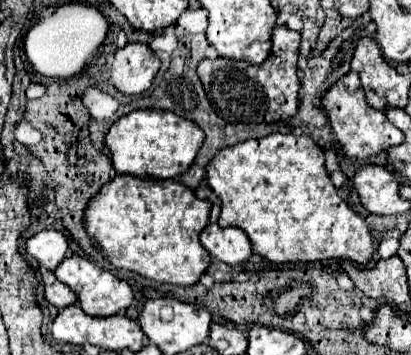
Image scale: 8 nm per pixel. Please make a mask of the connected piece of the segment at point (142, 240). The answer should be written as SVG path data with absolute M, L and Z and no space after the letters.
M117 174L89 200L85 208L85 230L89 238L93 238L101 246L105 258L115 268L131 270L135 274L163 284L191 286L201 278L201 274L207 272L211 264L209 252L199 242L201 230L209 222L209 210L211 204L207 200L199 200L193 190L183 186L181 182Z

